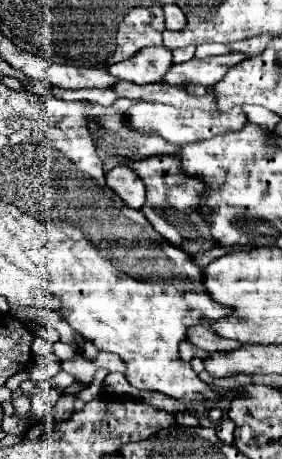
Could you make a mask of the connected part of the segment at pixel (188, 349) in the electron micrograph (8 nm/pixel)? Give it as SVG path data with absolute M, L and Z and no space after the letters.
M188 341L180 345L180 359L182 359L184 363L188 363L188 361L190 361L192 357L198 357L201 359L205 359L208 356L209 356L208 352L202 349L198 349L198 347L192 345L192 343L188 343Z

